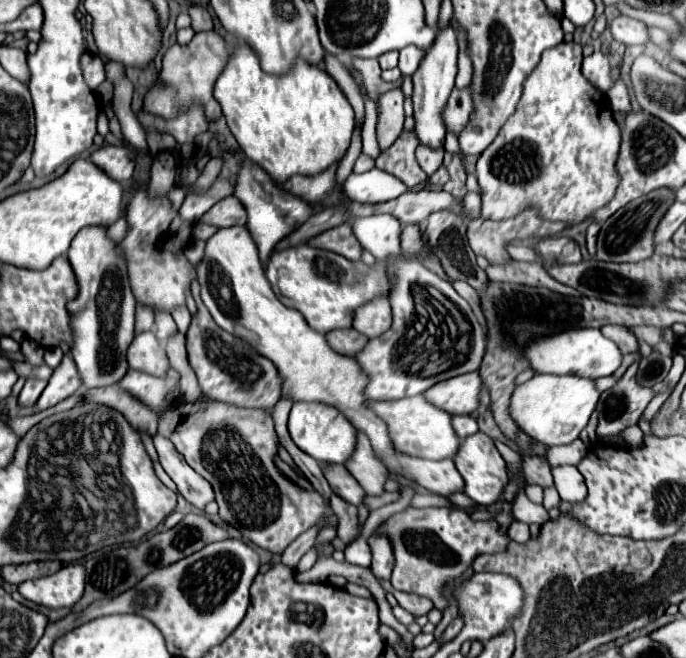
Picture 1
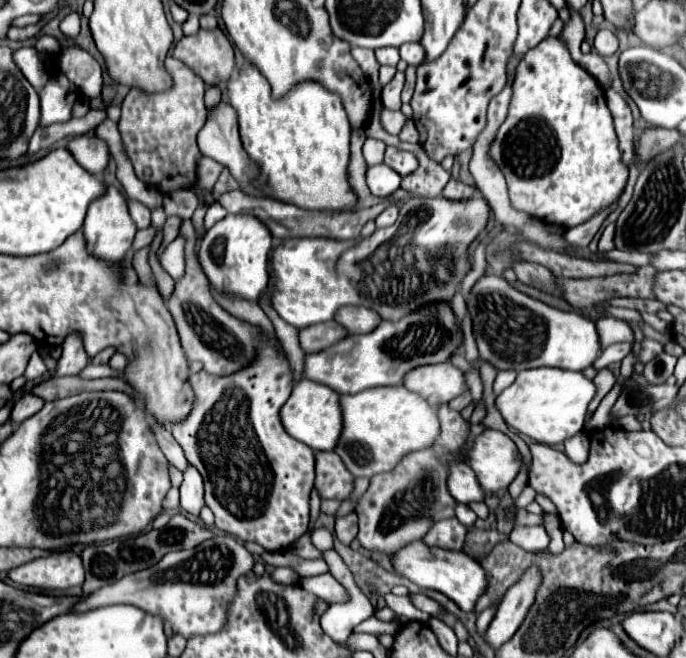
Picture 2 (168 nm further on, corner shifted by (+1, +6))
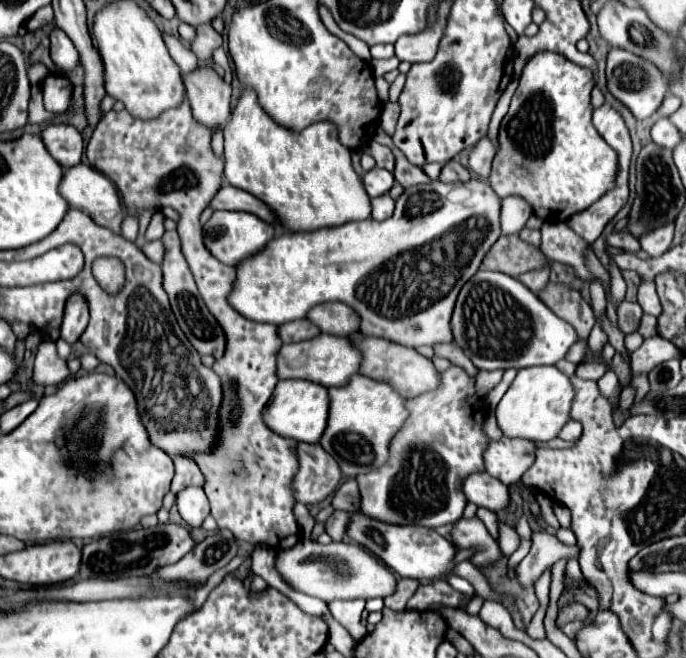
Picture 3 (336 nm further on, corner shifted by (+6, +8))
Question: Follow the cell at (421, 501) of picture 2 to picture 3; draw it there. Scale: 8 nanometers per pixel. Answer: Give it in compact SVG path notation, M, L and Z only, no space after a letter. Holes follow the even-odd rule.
M452 365L450 369L440 373L440 385L434 391L426 391L418 397L406 399L408 419L402 429L390 441L390 457L388 461L372 469L366 475L358 475L358 485L362 493L362 507L364 515L374 515L380 521L396 523L396 525L414 525L420 523L422 527L440 527L446 523L456 523L468 499L462 491L462 483L472 473L484 473L484 451L488 449L488 435L484 433L484 421L488 415L484 399L476 395L474 387L476 379L470 377L462 367Z

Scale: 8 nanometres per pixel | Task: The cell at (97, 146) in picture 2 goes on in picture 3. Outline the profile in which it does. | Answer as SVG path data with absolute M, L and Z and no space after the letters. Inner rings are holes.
M66 123L48 125L40 133L40 137L44 141L44 147L60 163L60 167L68 169L68 167L80 163L80 157L84 151L84 141L82 141L82 135L78 133L78 129L74 129L72 125L66 125Z

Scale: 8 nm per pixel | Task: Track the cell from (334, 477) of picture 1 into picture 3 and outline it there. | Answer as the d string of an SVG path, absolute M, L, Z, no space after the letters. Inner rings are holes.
M300 443L296 455L298 471L292 477L294 499L304 505L324 501L342 479L338 463L322 449L320 443Z

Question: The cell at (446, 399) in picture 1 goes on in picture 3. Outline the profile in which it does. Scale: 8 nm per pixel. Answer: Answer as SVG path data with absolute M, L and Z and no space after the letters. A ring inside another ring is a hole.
M360 331L352 333L352 343L354 347L362 353L362 363L360 363L360 375L366 375L370 379L388 383L390 387L394 387L402 397L416 397L424 391L432 391L432 387L436 387L436 383L440 383L438 379L438 371L434 369L432 361L422 357L416 349L380 339L380 337L372 337L372 335L362 335Z

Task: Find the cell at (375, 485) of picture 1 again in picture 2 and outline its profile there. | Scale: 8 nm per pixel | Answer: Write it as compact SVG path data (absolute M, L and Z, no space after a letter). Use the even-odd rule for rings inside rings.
M403 385L389 389L367 389L357 395L341 395L341 409L343 409L343 433L335 447L335 453L343 459L345 467L355 477L373 477L377 473L391 471L405 455L429 449L439 437L437 407L429 405L421 395L405 389Z

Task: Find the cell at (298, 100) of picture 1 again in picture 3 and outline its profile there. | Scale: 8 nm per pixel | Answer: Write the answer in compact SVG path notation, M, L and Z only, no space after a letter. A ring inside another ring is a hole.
M246 89L232 111L232 119L224 125L224 177L230 185L244 189L264 201L284 231L314 231L322 227L342 225L346 221L362 221L372 213L370 197L364 191L360 175L352 167L350 151L338 141L332 123L314 123L300 133L274 123L256 101L256 93Z

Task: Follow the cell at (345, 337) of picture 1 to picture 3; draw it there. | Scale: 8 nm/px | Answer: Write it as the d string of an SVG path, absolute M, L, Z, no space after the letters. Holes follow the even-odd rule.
M296 319L296 321L288 321L278 325L278 337L282 339L282 343L296 343L296 341L306 341L312 339L320 333L318 327L314 327L308 319Z

